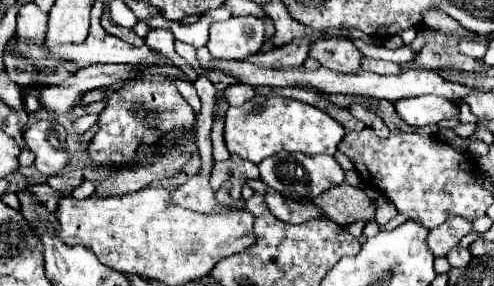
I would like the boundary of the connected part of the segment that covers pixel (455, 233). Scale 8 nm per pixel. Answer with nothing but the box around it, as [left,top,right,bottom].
[428,217,472,257]

